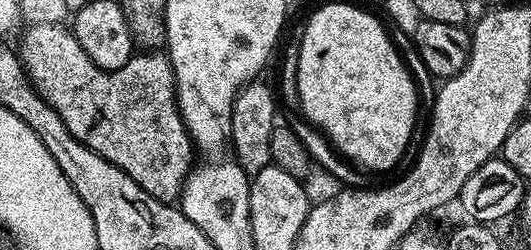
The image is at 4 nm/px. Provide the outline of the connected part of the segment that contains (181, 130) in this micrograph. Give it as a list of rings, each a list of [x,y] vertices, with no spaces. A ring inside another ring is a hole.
[[[28,25],[25,30],[23,47],[17,50],[23,69],[30,85],[65,120],[65,128],[97,156],[105,156],[109,164],[137,180],[149,196],[178,203],[193,171],[193,143],[179,114],[175,72],[166,53],[139,52],[121,68],[103,70],[89,60],[66,25]]]

